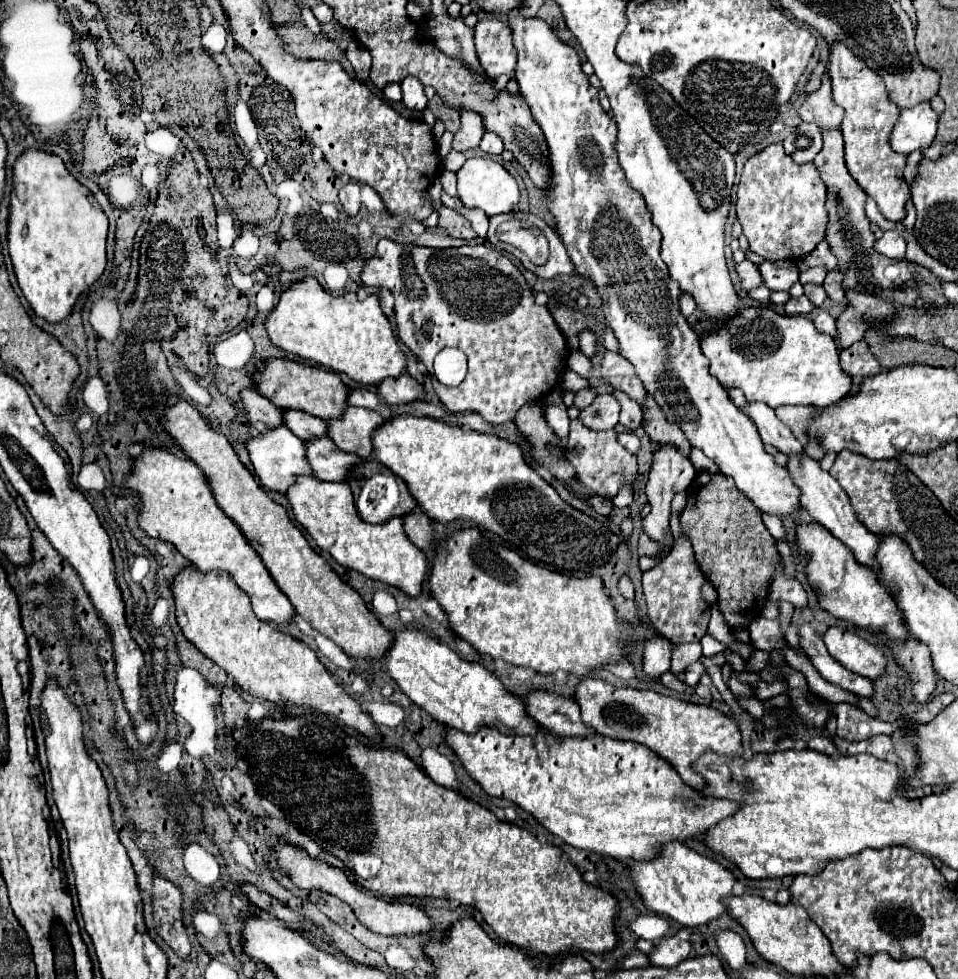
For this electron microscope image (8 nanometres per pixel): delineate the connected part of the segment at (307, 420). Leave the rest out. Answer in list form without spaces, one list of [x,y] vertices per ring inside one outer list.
[[[286,411],[284,423],[294,435],[298,435],[302,441],[314,441],[322,435],[328,435],[328,425],[324,419],[318,419],[314,415],[306,415],[302,411]]]

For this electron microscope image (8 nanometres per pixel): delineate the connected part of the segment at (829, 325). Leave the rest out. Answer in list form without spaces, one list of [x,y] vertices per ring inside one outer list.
[[[820,313],[816,319],[814,319],[814,325],[816,325],[816,329],[818,331],[822,331],[822,333],[828,333],[828,335],[836,335],[836,319],[834,317],[830,317],[828,313]]]

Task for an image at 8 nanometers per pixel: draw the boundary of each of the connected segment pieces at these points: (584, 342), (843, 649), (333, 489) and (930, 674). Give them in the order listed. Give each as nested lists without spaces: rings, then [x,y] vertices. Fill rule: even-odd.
[[[584,333],[582,337],[580,337],[580,351],[588,357],[588,359],[592,359],[592,355],[596,355],[596,335],[594,333]]]
[[[840,625],[828,627],[822,639],[828,653],[838,663],[842,663],[846,669],[862,677],[876,679],[886,667],[886,657],[882,655],[880,649],[876,649],[866,639],[850,633],[848,629]]]
[[[304,477],[286,493],[296,521],[310,533],[322,551],[328,551],[340,565],[354,569],[374,581],[404,591],[410,599],[420,597],[426,579],[428,561],[404,533],[404,519],[392,517],[382,525],[370,525],[360,519],[348,483],[326,483],[316,477]]]
[[[908,635],[906,643],[898,643],[892,647],[892,655],[910,673],[914,697],[920,703],[926,703],[936,687],[936,673],[932,669],[928,647],[920,645],[920,641]]]

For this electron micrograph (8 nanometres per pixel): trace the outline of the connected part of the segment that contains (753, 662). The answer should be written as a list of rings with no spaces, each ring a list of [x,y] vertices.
[[[754,649],[752,655],[750,655],[750,659],[746,661],[746,671],[748,673],[760,673],[768,665],[768,661],[770,661],[770,653]]]

